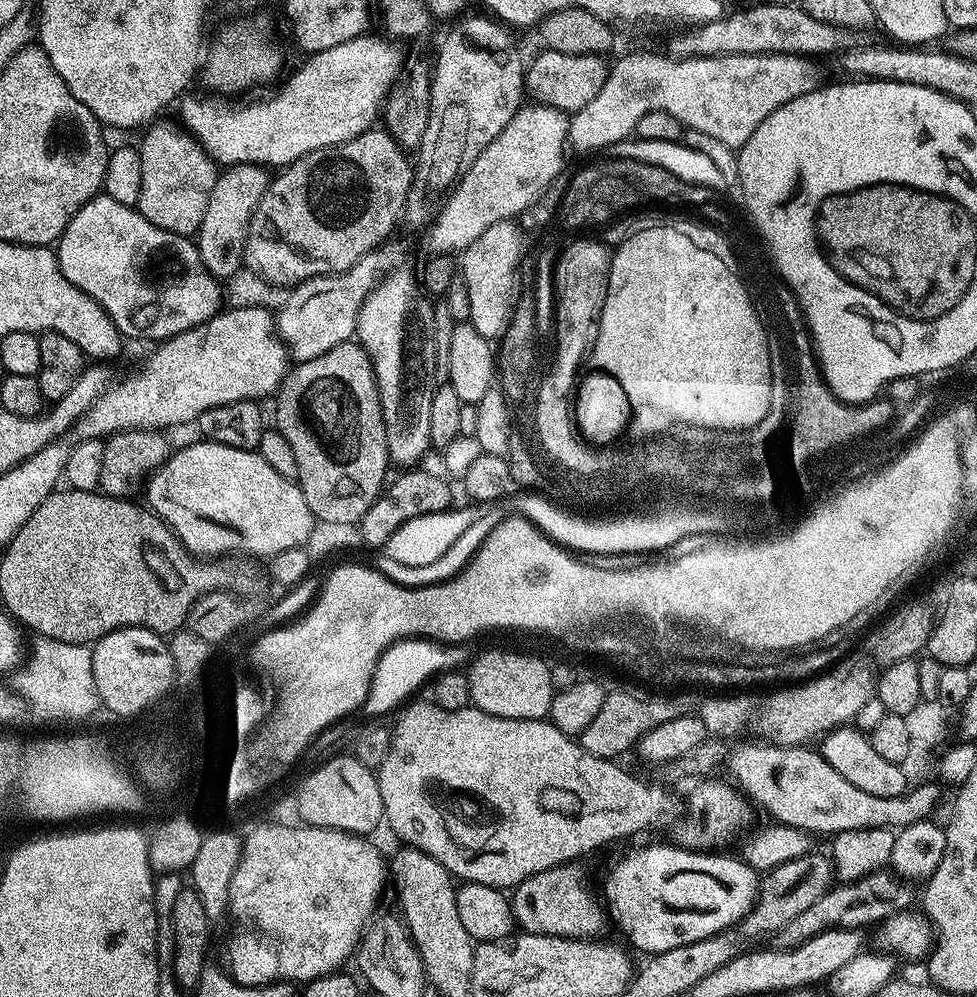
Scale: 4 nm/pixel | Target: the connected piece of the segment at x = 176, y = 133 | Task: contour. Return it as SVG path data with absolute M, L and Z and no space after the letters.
M161 122L153 123L151 127L147 129L147 131L149 130L149 132L145 134L144 141L139 141L138 144L138 147L140 149L140 157L142 158L142 194L140 195L138 210L154 226L158 226L162 230L170 230L171 232L173 232L174 234L178 234L179 236L187 236L189 238L192 238L195 237L197 233L199 233L200 227L202 226L202 218L206 218L206 206L210 202L211 191L214 190L214 184L218 175L218 164L217 161L213 160L212 157L209 155L209 152L205 148L204 144L202 144L191 131L185 130L186 132L183 132L183 130L180 129L179 126L176 124L160 123Z

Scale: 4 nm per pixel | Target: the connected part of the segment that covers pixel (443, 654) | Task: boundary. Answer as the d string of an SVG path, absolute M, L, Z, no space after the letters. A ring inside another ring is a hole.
M405 636L386 648L380 648L380 652L376 652L376 660L372 660L372 672L368 672L368 684L364 684L363 711L380 716L391 708L399 709L423 680L431 681L437 674L455 669L459 665L456 663L464 656L464 648L460 642L417 639L415 636Z

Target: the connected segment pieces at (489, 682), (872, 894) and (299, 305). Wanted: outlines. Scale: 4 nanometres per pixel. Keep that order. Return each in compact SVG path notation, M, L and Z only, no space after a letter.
M484 652L473 662L472 669L467 669L466 675L472 695L471 703L486 714L515 720L542 720L551 713L554 695L551 667L547 663L544 665L536 656L527 656L524 652Z
M888 870L872 872L861 880L837 883L829 887L828 891L822 894L822 898L814 902L814 906L802 910L797 917L790 918L785 925L775 931L775 947L797 948L802 942L823 932L829 932L832 928L864 930L867 924L877 925L885 917L895 912L907 911L913 905L912 888L911 883L901 880Z
M371 259L360 260L348 272L336 272L333 276L315 276L295 285L288 301L275 317L274 328L283 347L292 351L293 361L313 360L326 350L349 343L356 331L356 319L365 297L374 287Z

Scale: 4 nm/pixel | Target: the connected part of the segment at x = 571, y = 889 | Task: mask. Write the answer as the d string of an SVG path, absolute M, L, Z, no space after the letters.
M576 862L559 864L556 868L542 870L530 878L526 878L521 884L516 885L510 896L512 913L516 917L519 927L524 932L533 932L539 936L565 936L567 940L591 940L599 937L599 932L604 928L604 914L606 908L596 901L594 893L588 889L588 884L584 881L584 872L581 865Z

